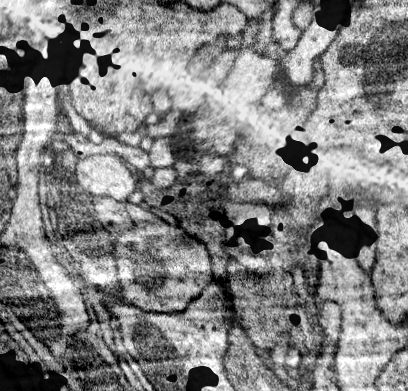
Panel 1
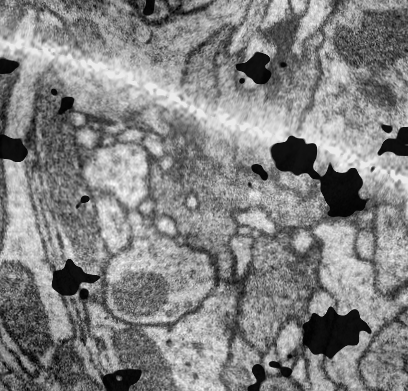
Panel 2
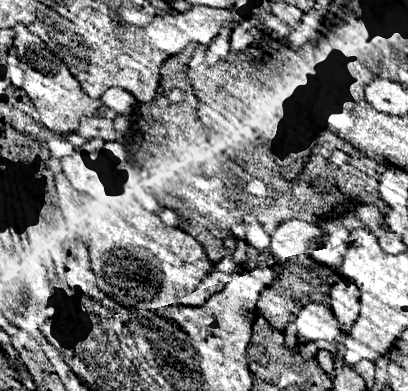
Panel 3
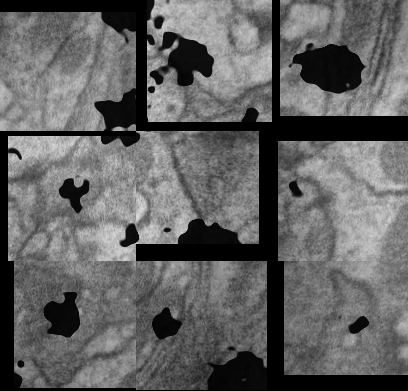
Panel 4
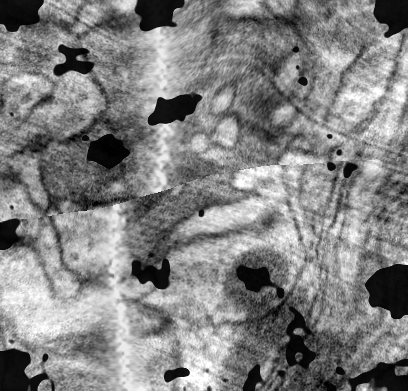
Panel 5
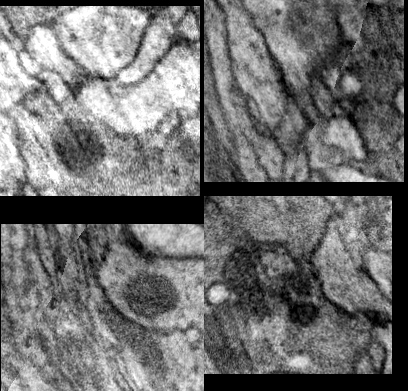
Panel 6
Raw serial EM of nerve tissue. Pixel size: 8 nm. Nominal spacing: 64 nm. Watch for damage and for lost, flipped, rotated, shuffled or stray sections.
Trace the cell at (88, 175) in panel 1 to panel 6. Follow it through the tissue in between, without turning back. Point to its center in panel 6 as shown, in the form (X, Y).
(340, 133)

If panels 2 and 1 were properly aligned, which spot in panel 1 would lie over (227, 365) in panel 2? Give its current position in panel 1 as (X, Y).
(228, 353)

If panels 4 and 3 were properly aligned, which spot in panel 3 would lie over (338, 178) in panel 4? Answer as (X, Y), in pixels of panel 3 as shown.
(237, 290)

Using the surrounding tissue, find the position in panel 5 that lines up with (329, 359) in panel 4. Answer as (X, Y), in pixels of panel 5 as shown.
(199, 129)

